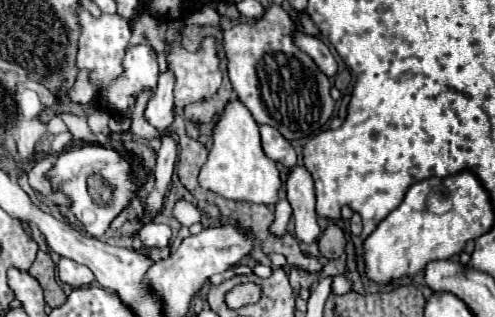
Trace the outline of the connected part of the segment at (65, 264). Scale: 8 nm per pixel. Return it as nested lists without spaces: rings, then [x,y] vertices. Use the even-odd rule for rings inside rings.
[[[61,257],[57,263],[57,275],[59,275],[61,283],[67,283],[71,287],[83,287],[83,285],[89,285],[95,281],[89,267],[79,265],[73,259],[65,259],[65,257]]]

